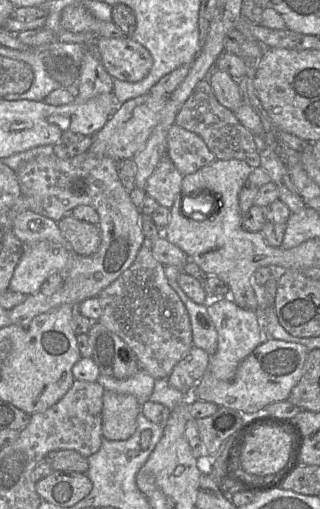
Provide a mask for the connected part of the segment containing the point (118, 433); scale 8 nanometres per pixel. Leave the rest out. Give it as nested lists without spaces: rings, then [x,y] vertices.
[[[105,391],[102,410],[102,436],[108,440],[127,440],[137,427],[141,404],[130,394]]]

